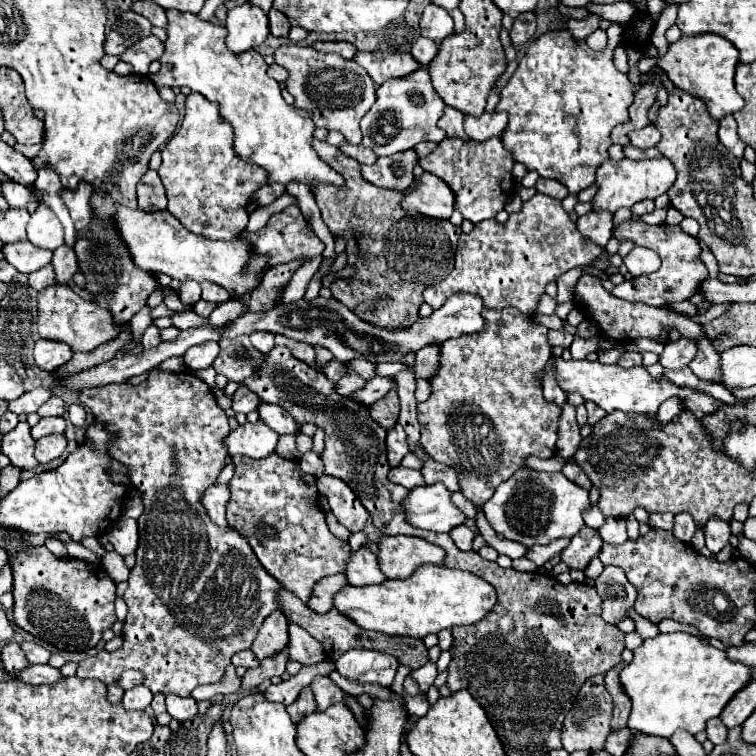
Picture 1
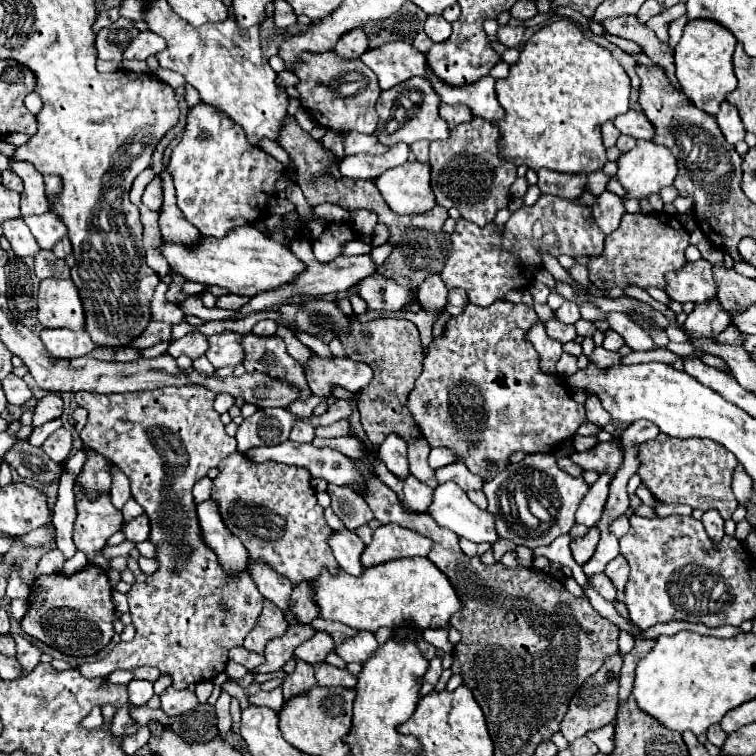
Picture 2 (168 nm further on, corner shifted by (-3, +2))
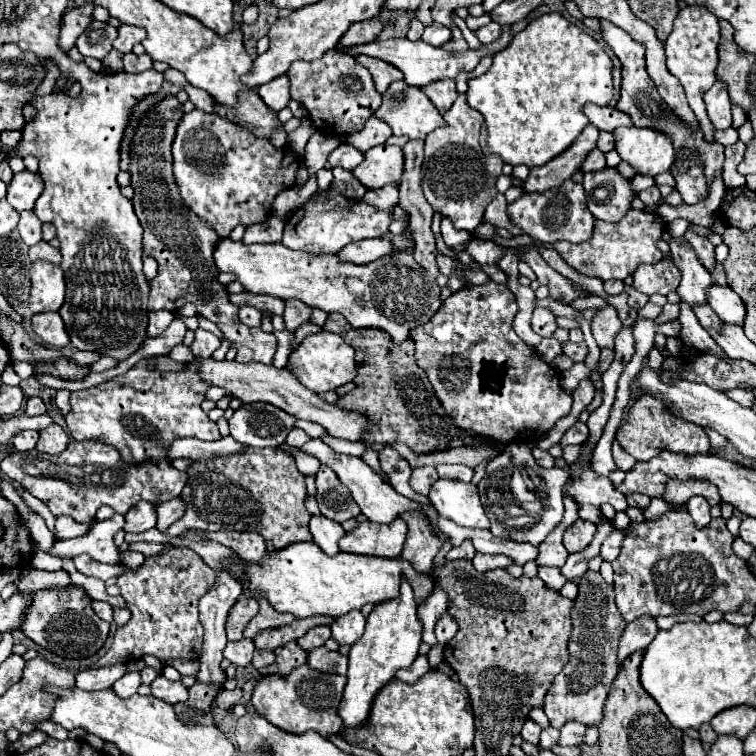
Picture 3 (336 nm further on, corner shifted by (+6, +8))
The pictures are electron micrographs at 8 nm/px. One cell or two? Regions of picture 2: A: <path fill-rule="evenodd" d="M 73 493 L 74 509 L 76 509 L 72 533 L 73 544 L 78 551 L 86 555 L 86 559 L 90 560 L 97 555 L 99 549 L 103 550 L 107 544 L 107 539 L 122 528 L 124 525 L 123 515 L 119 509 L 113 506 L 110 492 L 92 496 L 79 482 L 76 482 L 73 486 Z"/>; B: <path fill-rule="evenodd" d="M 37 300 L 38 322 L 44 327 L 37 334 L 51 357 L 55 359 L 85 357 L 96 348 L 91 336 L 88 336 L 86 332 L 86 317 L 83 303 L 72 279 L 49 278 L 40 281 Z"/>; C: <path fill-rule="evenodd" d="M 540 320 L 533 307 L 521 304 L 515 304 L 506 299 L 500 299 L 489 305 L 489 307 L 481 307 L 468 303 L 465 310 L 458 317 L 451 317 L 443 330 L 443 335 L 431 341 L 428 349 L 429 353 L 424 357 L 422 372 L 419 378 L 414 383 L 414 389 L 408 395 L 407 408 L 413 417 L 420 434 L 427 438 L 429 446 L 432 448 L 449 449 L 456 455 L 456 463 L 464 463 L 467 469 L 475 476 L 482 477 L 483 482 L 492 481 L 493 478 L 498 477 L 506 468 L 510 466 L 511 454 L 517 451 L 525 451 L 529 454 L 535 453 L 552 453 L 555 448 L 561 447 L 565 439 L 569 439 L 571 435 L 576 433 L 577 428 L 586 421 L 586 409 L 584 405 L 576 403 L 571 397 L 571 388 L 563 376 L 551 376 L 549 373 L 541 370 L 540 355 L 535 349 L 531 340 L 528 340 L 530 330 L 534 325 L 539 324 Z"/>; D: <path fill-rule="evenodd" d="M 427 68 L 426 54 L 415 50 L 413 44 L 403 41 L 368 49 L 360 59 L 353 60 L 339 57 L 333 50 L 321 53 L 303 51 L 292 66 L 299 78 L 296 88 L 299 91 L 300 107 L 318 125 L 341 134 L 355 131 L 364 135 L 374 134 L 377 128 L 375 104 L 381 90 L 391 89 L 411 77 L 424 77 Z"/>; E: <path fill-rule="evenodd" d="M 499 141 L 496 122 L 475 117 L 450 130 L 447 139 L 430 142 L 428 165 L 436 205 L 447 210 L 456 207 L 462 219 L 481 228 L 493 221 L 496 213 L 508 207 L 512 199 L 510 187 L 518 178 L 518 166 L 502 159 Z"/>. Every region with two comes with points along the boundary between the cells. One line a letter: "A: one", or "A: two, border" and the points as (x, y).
A: one
B: two, border (44, 328), (69, 328), (85, 332)
C: one
D: two, border (359, 60), (362, 60), (374, 73), (381, 89)
E: one

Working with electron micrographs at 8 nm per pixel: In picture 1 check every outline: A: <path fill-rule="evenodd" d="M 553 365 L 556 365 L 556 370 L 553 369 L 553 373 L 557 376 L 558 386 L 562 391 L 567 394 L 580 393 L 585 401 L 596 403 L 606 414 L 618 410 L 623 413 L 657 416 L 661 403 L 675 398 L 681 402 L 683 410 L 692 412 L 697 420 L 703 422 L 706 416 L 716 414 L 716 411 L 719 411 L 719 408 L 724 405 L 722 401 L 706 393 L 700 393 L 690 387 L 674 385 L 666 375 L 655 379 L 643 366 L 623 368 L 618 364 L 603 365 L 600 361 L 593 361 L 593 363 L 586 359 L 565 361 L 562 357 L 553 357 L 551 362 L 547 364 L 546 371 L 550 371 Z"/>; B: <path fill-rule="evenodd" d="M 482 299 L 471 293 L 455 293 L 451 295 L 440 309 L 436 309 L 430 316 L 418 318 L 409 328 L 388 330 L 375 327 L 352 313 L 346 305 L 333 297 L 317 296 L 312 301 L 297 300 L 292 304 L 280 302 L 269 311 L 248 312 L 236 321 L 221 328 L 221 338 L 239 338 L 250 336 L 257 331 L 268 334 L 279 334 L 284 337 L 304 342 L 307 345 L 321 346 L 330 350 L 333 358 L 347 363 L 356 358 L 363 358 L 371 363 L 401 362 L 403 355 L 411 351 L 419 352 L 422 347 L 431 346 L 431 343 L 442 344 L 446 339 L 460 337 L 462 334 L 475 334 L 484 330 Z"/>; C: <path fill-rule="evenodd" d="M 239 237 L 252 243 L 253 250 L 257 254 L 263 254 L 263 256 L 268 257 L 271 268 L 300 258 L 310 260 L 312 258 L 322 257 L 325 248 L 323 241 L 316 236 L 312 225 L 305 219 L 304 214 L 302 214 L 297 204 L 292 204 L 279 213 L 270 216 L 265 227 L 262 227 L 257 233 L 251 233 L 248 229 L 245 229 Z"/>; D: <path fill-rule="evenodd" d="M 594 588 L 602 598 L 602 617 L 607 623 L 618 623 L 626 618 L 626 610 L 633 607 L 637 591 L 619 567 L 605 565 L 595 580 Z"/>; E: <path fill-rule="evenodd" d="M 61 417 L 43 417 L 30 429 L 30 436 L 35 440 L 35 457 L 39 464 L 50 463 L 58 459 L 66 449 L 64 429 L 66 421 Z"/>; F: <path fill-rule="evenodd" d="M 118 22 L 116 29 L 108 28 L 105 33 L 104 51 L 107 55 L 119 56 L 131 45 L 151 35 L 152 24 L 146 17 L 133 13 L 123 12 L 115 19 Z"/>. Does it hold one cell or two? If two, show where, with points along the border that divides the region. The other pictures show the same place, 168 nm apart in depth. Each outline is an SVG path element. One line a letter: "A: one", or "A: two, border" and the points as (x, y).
A: one
B: one
C: one
D: one
E: two, border (62, 434), (45, 434), (35, 440)
F: one

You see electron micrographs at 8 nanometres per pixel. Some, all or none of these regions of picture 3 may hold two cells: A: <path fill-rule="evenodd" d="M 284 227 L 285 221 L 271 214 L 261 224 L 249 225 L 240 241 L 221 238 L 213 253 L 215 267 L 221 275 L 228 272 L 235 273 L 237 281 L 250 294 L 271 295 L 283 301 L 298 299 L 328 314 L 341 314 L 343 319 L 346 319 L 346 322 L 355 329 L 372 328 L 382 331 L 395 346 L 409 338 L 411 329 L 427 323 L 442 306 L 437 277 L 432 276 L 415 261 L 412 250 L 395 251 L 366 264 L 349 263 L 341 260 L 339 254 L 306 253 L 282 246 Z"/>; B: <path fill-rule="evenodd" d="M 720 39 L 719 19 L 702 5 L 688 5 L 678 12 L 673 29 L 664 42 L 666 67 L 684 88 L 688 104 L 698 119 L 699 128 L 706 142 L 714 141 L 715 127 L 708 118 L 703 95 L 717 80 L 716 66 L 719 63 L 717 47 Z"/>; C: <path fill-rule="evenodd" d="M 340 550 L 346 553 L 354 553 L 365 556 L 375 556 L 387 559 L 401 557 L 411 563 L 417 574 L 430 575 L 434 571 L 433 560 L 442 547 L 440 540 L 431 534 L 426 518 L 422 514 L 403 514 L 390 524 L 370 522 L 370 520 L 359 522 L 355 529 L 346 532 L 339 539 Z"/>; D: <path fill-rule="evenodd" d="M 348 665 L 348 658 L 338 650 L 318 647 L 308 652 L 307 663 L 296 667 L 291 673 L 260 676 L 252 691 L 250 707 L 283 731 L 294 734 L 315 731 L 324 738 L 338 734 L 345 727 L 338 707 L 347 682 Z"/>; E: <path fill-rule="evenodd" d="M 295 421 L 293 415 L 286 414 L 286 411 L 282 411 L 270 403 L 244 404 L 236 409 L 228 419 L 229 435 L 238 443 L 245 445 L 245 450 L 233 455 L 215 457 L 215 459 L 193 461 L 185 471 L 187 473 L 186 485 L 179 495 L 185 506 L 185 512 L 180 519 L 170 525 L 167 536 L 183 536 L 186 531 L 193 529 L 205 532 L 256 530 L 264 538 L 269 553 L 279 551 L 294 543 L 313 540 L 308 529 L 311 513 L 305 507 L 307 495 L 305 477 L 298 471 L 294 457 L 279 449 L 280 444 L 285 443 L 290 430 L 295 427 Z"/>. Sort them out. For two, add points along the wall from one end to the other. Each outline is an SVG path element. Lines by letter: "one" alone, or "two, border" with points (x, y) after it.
A: two, border (241, 239), (246, 244), (255, 242), (280, 243)
B: one
C: two, border (400, 518), (406, 523), (407, 527), (405, 541), (400, 553), (401, 556)
D: two, border (307, 661), (312, 668), (344, 676)
E: two, border (245, 446), (262, 447), (278, 447)

